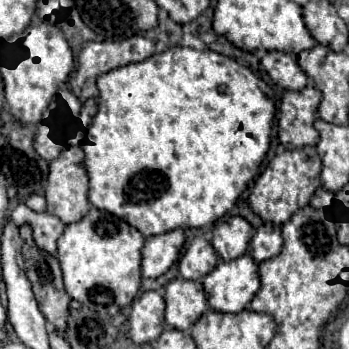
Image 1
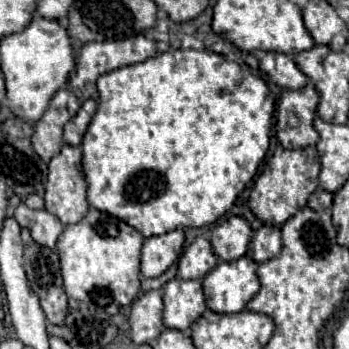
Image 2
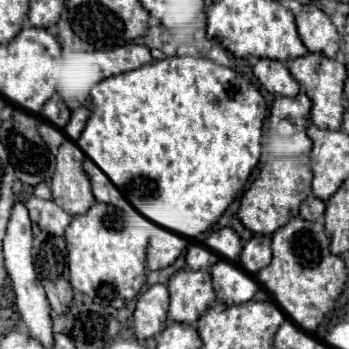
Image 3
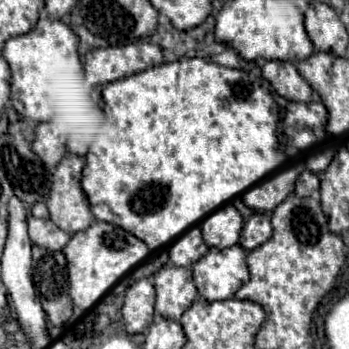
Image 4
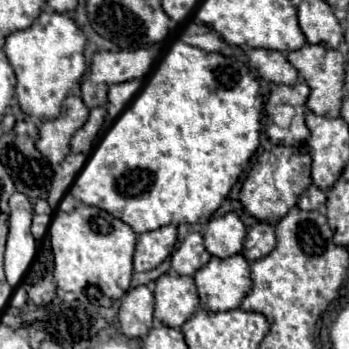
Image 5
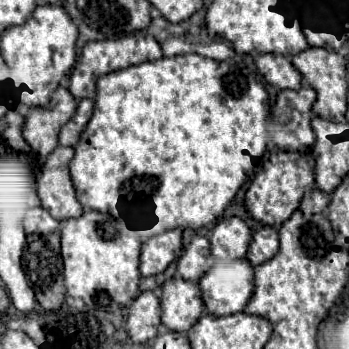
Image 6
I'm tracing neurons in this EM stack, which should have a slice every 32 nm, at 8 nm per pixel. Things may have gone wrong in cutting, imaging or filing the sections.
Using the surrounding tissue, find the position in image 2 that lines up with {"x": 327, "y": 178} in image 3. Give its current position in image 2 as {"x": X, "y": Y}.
{"x": 333, "y": 171}

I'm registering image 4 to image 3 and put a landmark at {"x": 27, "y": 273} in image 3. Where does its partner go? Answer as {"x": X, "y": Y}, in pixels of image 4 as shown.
{"x": 26, "y": 290}

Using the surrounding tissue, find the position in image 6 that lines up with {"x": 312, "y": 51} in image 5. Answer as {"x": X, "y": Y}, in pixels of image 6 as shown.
{"x": 315, "y": 53}

